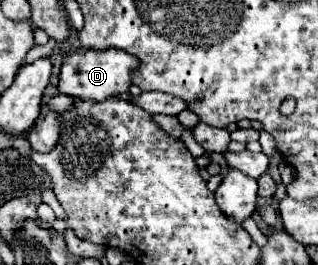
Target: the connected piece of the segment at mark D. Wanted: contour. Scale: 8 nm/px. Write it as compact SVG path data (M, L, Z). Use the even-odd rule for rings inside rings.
M78 49L70 53L60 69L60 83L58 89L60 93L72 95L72 97L82 97L82 99L92 99L92 101L106 101L108 97L116 97L122 93L128 93L132 85L132 73L134 69L140 67L140 61L120 49Z

